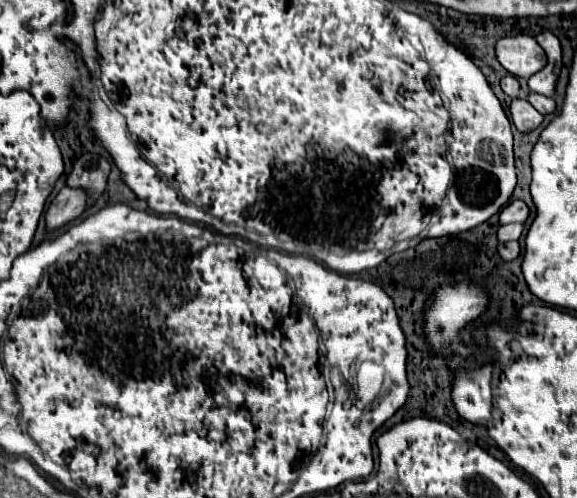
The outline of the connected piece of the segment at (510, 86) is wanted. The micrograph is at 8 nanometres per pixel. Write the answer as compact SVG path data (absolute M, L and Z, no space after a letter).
M506 76L506 78L502 78L500 86L502 86L502 90L504 90L506 96L510 96L510 98L518 98L520 84L518 84L518 80L516 80L514 76Z

